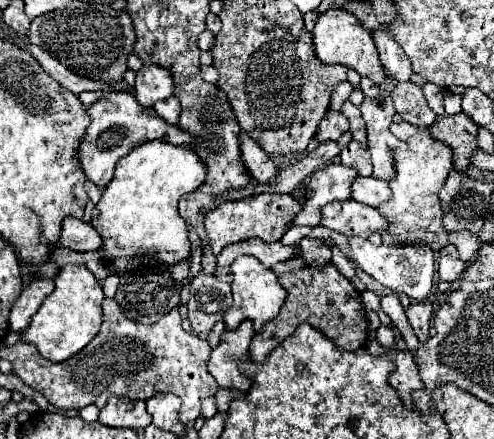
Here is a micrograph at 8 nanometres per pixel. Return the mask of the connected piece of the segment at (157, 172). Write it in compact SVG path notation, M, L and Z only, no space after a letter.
M160 140L146 142L138 148L134 148L126 158L122 158L116 164L116 172L108 188L104 190L100 202L96 208L100 210L100 216L92 220L92 226L102 236L102 248L100 252L110 260L116 274L134 270L140 266L150 264L176 264L190 256L190 240L188 240L188 226L182 222L182 216L178 212L178 202L184 194L198 190L206 180L206 164L198 158L198 154L184 146L170 146Z

